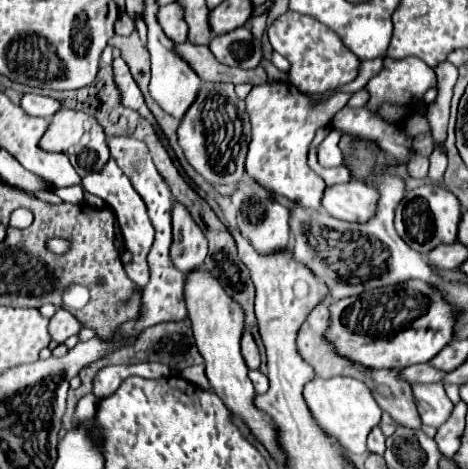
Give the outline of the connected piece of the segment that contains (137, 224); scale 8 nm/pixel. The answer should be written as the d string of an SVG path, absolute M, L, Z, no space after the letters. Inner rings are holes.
M108 160L108 164L98 172L98 174L88 174L82 178L82 184L84 188L94 194L94 196L100 196L102 200L106 200L106 204L114 210L118 222L120 222L120 230L122 230L122 238L124 238L124 246L126 250L132 252L132 262L126 264L126 274L128 278L134 282L136 286L136 292L142 292L148 284L148 264L146 264L146 256L150 252L150 246L154 242L154 228L150 224L150 218L146 214L146 206L140 198L140 194L132 188L130 180L124 176L124 172L118 168L116 160Z

